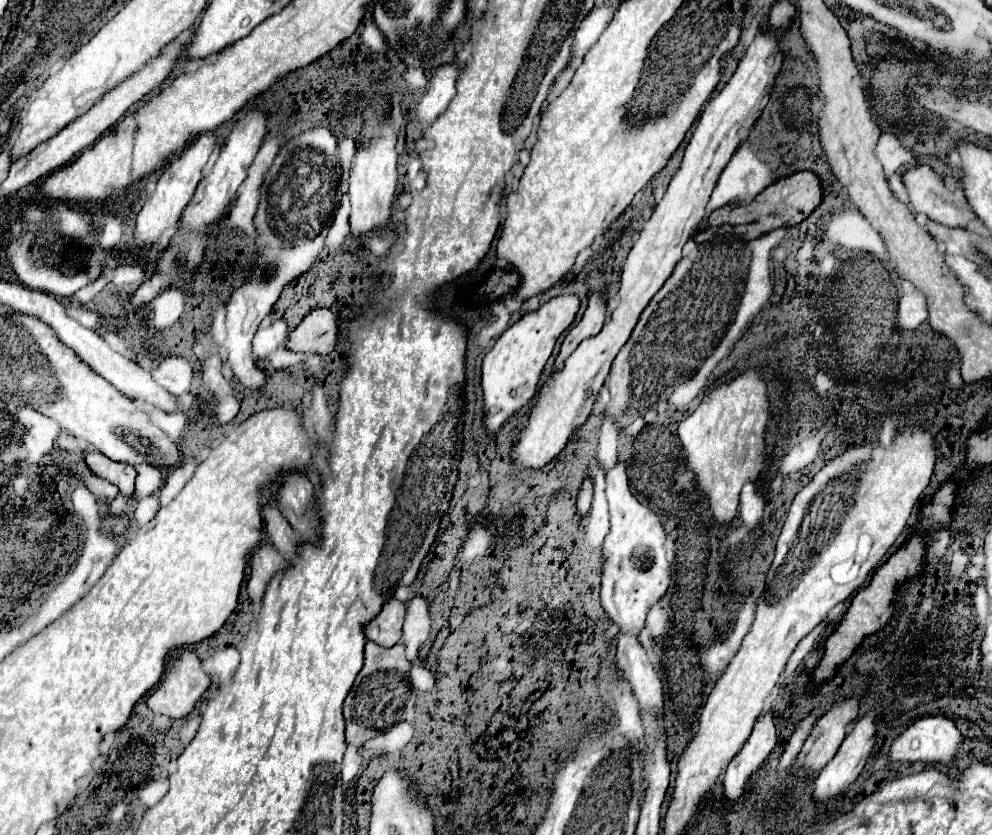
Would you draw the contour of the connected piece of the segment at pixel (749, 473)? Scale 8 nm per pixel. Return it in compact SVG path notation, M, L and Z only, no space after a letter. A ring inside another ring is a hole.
M752 368L732 382L714 388L694 414L678 426L688 468L696 474L696 488L708 498L710 512L720 524L730 522L736 516L744 482L756 482L760 470L766 466L764 430L768 414L770 402L766 382Z

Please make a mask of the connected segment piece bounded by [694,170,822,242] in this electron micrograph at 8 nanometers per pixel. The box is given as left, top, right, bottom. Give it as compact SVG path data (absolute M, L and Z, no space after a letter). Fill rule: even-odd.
M810 170L796 172L792 176L780 178L776 184L768 186L764 192L760 192L752 202L738 204L738 206L722 206L714 210L704 224L698 226L694 238L696 242L706 242L714 238L716 234L736 234L742 240L754 240L770 230L782 228L782 226L794 226L800 224L804 218L808 218L822 202L822 182L818 174Z

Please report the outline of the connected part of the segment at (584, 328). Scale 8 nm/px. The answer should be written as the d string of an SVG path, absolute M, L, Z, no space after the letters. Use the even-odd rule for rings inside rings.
M602 288L600 292L594 292L590 296L590 302L588 302L588 308L586 308L582 320L566 334L554 368L560 368L562 362L576 350L576 346L582 340L586 340L586 338L594 336L596 332L600 332L604 322L606 322L606 316L608 316L608 292L606 292L606 288Z

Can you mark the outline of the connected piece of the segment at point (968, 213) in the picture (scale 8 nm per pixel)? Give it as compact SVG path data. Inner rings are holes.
M918 166L918 168L908 170L904 174L904 186L908 192L908 200L912 204L912 210L916 214L926 214L932 222L938 222L938 224L948 226L948 228L968 228L968 224L972 220L976 220L972 208L966 202L964 190L960 186L950 190L946 186L944 178L940 174L936 174L930 166Z

